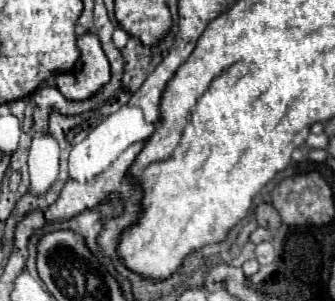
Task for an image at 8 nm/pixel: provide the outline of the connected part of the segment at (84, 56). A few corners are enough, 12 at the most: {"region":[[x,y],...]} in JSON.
{"region":[[96,34],[78,38],[80,60],[56,74],[68,100],[88,100],[110,80]]}

